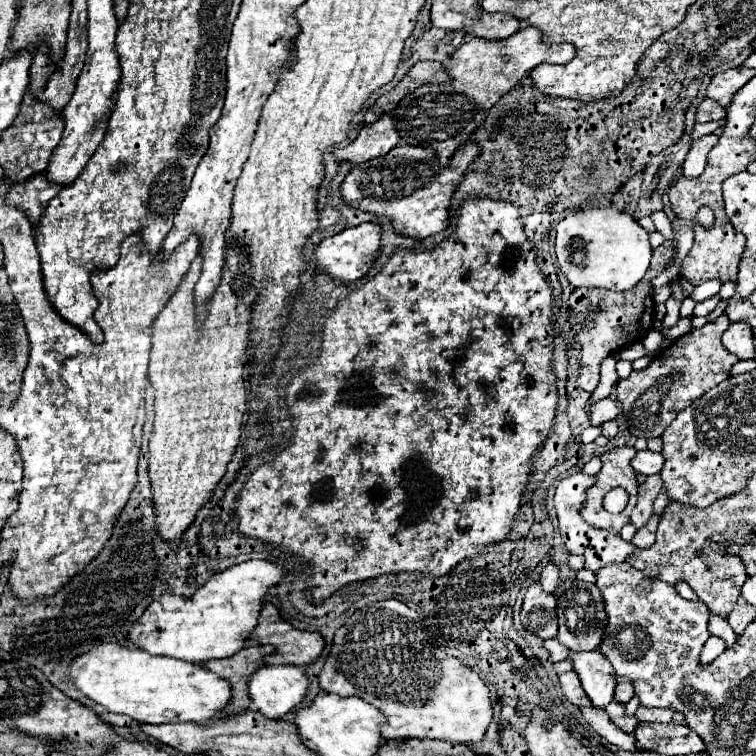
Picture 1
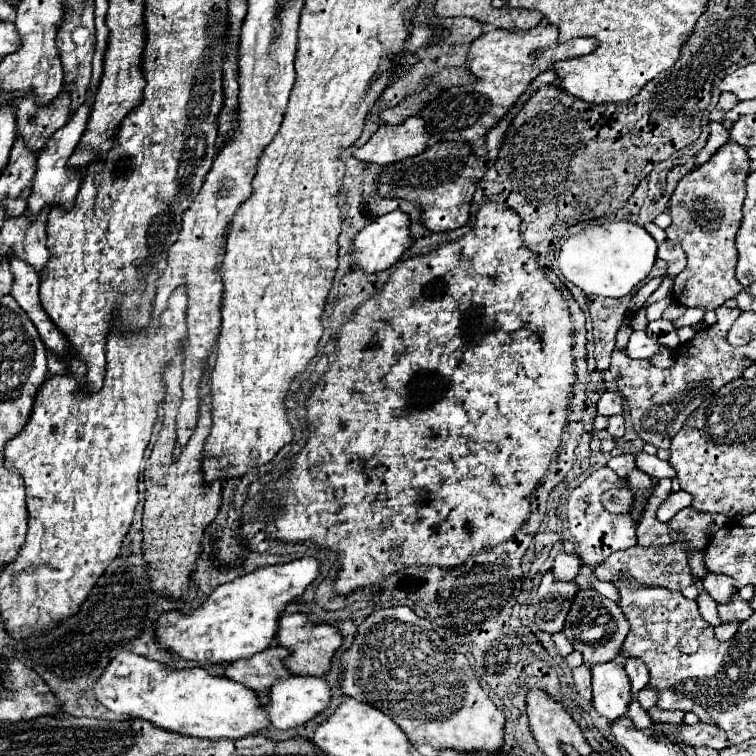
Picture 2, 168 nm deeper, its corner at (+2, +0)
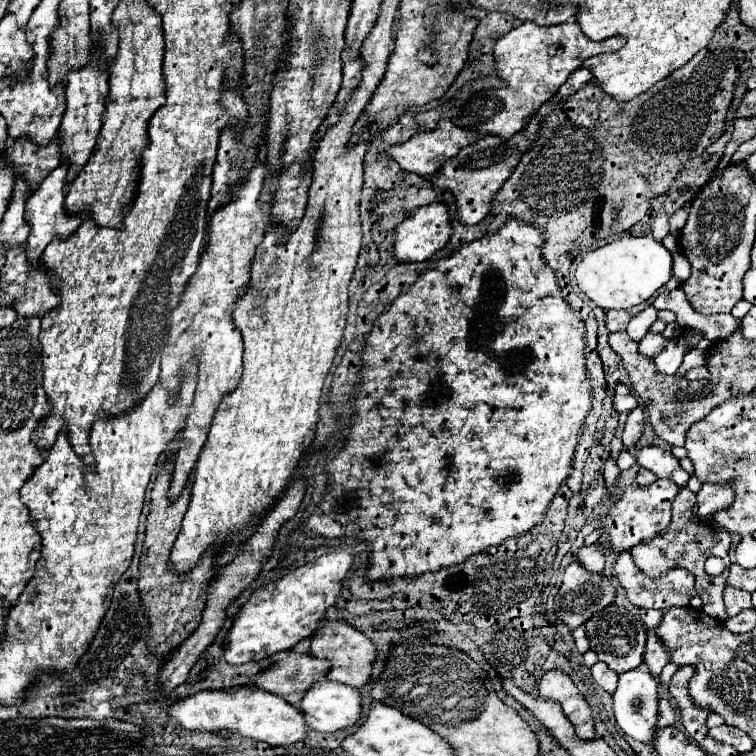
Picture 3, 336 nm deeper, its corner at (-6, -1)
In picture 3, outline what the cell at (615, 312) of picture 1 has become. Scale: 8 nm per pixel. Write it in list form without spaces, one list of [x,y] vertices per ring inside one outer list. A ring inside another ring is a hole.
[[[632,307],[630,311],[606,311],[606,329],[608,329],[608,333],[624,331],[626,325],[630,323],[630,319],[640,311],[642,309],[638,309],[638,307]]]

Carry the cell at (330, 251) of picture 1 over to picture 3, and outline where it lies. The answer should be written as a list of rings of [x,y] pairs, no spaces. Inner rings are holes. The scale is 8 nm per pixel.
[[[432,203],[412,211],[394,229],[394,257],[400,263],[426,261],[450,239],[446,205]]]

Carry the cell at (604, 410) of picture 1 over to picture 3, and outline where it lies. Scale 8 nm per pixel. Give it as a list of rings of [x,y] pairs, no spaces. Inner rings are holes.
[[[618,385],[618,387],[616,387],[616,393],[614,393],[614,409],[616,409],[618,413],[630,413],[636,405],[638,405],[638,403],[636,403],[634,393],[632,393],[628,387]]]

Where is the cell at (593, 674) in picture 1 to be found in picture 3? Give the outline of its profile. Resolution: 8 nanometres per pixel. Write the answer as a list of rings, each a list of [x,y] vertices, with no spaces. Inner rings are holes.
[[[636,667],[634,671],[626,671],[618,675],[618,687],[612,693],[614,699],[614,717],[618,727],[634,737],[636,741],[650,743],[656,731],[658,719],[658,679],[652,677],[644,667]]]

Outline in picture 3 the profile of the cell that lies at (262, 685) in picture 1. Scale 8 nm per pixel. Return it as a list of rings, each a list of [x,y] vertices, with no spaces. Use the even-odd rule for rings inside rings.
[[[318,681],[296,705],[306,725],[314,731],[338,731],[354,725],[360,717],[360,693],[336,681]]]

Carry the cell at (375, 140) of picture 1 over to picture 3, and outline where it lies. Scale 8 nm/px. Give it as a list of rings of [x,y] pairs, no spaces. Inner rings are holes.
[[[442,119],[442,121],[438,121],[436,129],[432,129],[432,131],[420,131],[418,135],[412,135],[406,143],[398,143],[398,145],[390,147],[390,157],[392,157],[404,171],[410,171],[410,173],[428,177],[428,175],[432,175],[434,171],[438,171],[446,159],[454,157],[464,145],[474,143],[478,137],[480,137],[478,133],[464,131],[464,129],[456,127],[452,121]]]

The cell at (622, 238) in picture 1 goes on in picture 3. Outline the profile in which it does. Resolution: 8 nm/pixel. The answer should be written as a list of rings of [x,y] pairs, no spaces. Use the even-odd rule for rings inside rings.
[[[624,235],[588,251],[580,265],[576,267],[576,283],[582,293],[586,293],[602,309],[628,309],[638,303],[648,301],[668,279],[672,271],[670,251],[656,241],[652,235]]]

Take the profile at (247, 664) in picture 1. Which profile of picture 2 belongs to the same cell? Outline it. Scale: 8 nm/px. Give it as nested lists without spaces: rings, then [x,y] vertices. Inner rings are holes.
[[[272,646],[266,648],[260,654],[254,654],[252,658],[238,660],[234,664],[228,664],[224,674],[230,676],[234,682],[240,682],[252,690],[256,690],[258,698],[268,704],[268,694],[274,682],[284,680],[292,676],[292,672],[284,666],[282,658],[288,658],[292,652],[284,646]]]

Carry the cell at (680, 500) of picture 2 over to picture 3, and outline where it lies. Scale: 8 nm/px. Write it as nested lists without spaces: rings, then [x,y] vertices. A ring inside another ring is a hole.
[[[702,485],[702,489],[696,493],[696,515],[710,515],[716,509],[724,509],[728,503],[732,503],[734,491],[728,489],[728,485]]]

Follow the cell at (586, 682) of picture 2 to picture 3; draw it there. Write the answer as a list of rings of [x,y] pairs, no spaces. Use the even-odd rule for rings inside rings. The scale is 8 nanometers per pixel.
[[[598,661],[598,663],[592,667],[592,677],[594,677],[594,681],[596,681],[604,691],[608,691],[608,693],[612,693],[612,691],[616,689],[618,675],[616,675],[612,669],[608,669],[606,663],[600,663],[600,661]]]

